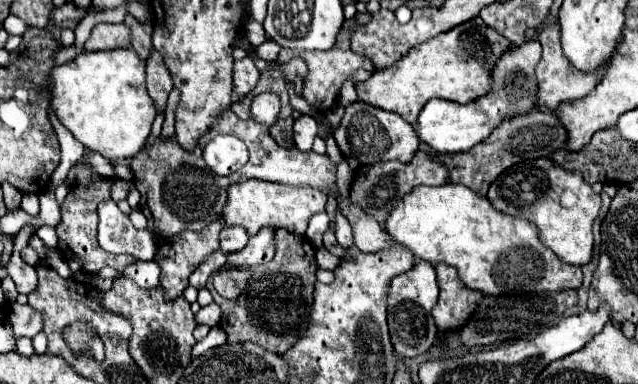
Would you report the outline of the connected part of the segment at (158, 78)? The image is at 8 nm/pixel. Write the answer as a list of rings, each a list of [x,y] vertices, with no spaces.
[[[152,50],[152,56],[146,60],[146,82],[148,82],[148,94],[154,100],[156,112],[164,112],[168,94],[174,86],[166,64],[156,50]]]

